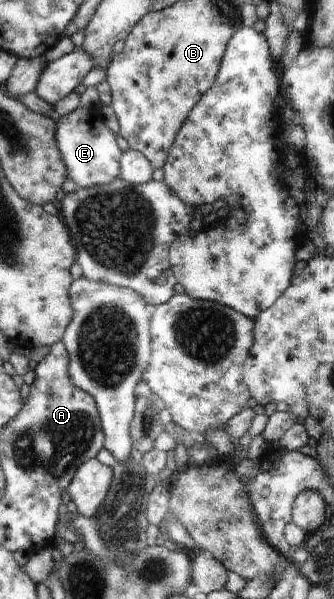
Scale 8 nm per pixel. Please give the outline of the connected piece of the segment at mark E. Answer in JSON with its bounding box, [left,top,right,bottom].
[55,106,122,187]

